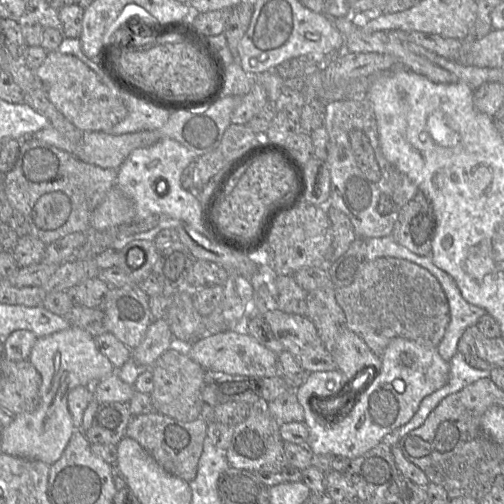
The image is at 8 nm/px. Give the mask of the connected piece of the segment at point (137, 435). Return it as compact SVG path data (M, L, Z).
M152 411L135 416L126 429L126 437L134 439L170 475L186 483L197 475L198 463L207 436L208 423L198 418L193 422L180 422L166 415Z

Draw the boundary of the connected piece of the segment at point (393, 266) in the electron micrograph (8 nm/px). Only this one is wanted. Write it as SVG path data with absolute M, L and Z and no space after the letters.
M394 257L367 261L350 285L335 288L335 299L345 314L347 329L363 339L376 355L382 355L396 337L438 347L450 320L448 301L439 281L427 269Z

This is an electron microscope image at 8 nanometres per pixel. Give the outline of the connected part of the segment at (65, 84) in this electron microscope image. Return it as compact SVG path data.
M59 51L48 52L44 62L35 70L51 103L82 132L106 132L122 121L127 108L114 88L108 88L79 58Z

